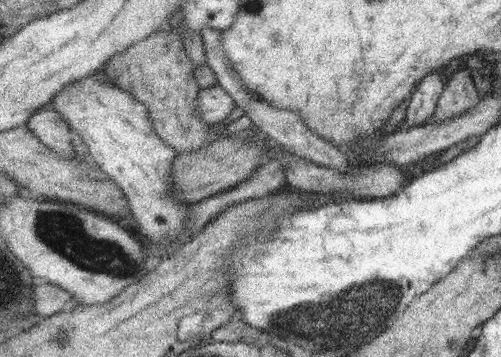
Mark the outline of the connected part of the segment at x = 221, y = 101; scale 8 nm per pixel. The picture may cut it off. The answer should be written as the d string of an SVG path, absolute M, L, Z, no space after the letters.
M218 85L199 89L196 97L196 116L208 124L222 121L235 108L233 99Z

